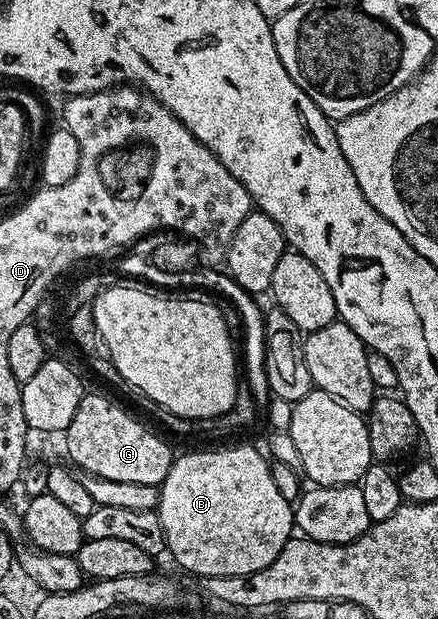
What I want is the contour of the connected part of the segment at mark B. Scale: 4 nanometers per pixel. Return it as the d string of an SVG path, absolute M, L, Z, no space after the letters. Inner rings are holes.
M232 445L229 449L204 449L201 453L184 453L175 458L166 475L163 485L160 486L160 522L166 535L166 549L172 557L184 569L189 569L192 573L197 573L200 579L206 577L229 577L230 575L246 575L266 567L276 556L278 551L287 543L289 537L294 533L294 505L293 502L282 499L282 494L278 492L278 487L274 483L272 466L269 458L263 452L251 449L248 445Z

